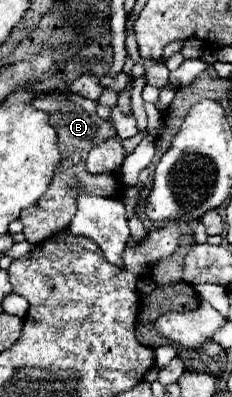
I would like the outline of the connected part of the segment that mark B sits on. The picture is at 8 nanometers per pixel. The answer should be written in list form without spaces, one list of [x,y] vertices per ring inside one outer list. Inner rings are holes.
[[[54,90],[54,92],[46,92],[44,96],[36,96],[32,100],[32,106],[50,116],[50,124],[54,126],[54,130],[58,134],[58,148],[62,154],[62,160],[54,172],[54,178],[48,186],[48,192],[32,208],[24,208],[24,212],[20,214],[26,240],[32,246],[36,246],[42,240],[60,232],[62,228],[68,228],[68,224],[76,212],[76,190],[74,190],[74,186],[76,188],[80,186],[84,192],[96,194],[96,196],[118,196],[122,190],[122,184],[114,174],[90,174],[84,168],[84,158],[90,152],[90,148],[96,142],[104,142],[104,140],[116,136],[114,126],[96,114],[96,104],[92,100],[78,96],[78,94],[72,94],[72,92]]]

